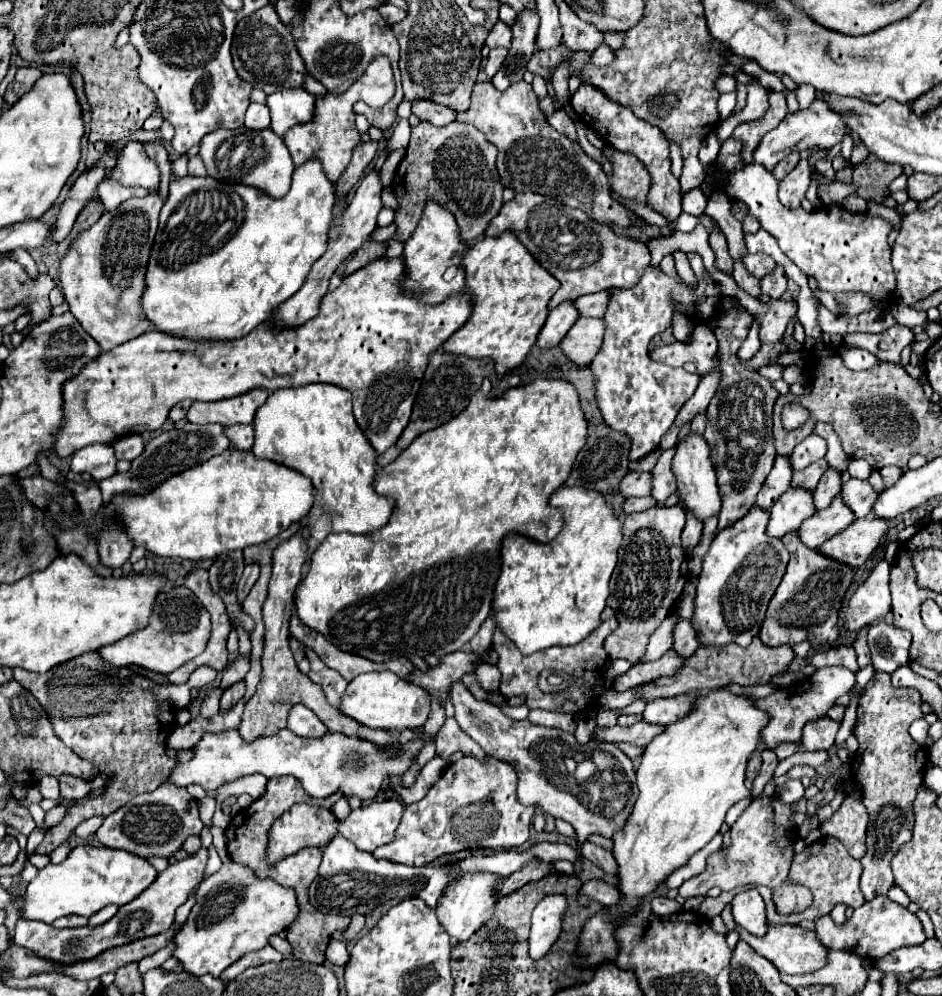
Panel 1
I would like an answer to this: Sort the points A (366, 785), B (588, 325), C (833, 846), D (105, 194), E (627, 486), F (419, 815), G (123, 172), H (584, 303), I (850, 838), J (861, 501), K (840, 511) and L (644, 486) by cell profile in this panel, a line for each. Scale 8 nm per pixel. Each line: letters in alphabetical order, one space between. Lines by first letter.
A
B
C
D
E L
F
G
H
I
J
K

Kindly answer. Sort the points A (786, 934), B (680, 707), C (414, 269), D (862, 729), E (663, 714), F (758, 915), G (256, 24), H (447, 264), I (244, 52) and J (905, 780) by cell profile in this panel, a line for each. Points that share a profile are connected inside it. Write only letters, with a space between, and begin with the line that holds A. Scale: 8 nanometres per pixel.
A
B E
C H
D J
F
G I

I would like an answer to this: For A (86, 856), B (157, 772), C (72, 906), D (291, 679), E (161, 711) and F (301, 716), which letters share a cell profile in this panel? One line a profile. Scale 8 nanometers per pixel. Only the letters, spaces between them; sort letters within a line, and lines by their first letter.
A C
B E
D
F

